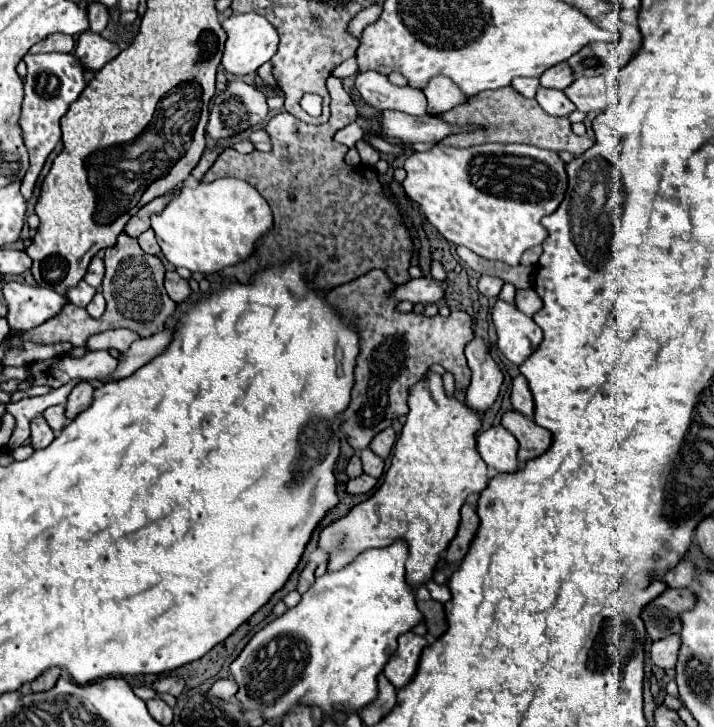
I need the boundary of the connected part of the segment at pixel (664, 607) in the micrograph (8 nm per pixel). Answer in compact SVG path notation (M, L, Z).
M667 588L661 596L651 600L641 612L649 636L653 640L661 640L671 634L679 634L683 626L679 614L693 610L695 600L697 596L691 588Z

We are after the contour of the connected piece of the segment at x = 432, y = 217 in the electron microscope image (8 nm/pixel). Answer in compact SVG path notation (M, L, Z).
M435 144L429 152L411 154L405 160L405 172L407 178L401 184L405 194L421 204L427 220L445 240L467 246L481 258L499 260L509 266L519 264L521 254L527 248L537 246L547 238L541 218L557 210L567 188L563 160L551 150L529 144L481 144L471 148L445 148Z

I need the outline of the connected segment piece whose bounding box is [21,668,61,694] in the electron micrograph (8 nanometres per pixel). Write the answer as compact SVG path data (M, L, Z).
M51 668L47 672L43 672L43 676L39 676L37 680L33 680L31 684L27 684L21 692L23 694L35 694L35 692L45 692L45 690L51 690L59 678L59 668Z

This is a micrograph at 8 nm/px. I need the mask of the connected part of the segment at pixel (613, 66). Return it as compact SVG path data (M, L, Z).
M607 12L597 20L597 26L605 30L613 30L617 40L613 44L591 42L583 46L575 56L569 58L569 66L573 76L601 76L609 72L617 72L623 68L629 58L637 52L641 44L641 34L637 26L625 24L617 12Z

